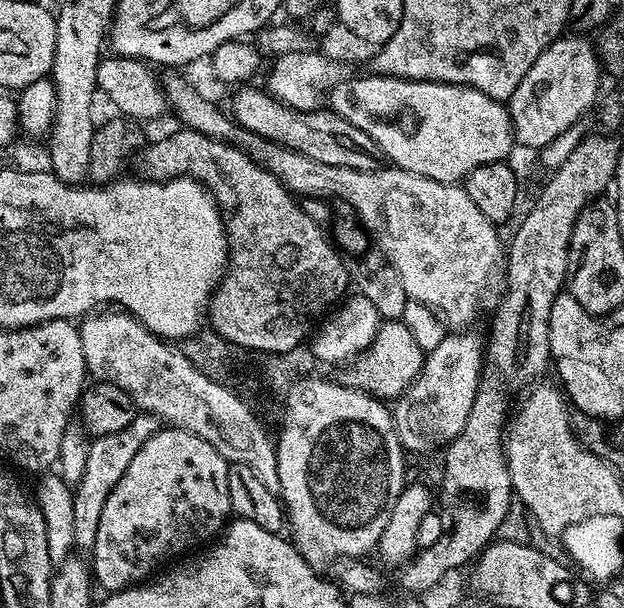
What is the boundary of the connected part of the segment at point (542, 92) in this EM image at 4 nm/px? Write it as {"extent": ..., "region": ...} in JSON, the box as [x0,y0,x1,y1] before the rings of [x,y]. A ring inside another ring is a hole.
{"extent":[506,36,602,152],"region":[[[584,36],[568,37],[555,38],[548,45],[546,52],[542,52],[542,56],[534,60],[530,72],[522,76],[522,84],[514,88],[512,97],[506,102],[515,141],[519,145],[521,142],[522,145],[529,146],[533,152],[550,144],[556,136],[581,121],[585,117],[583,114],[597,105],[598,95],[601,93],[602,67],[595,45],[589,39],[587,42],[584,39],[587,37]]]}

